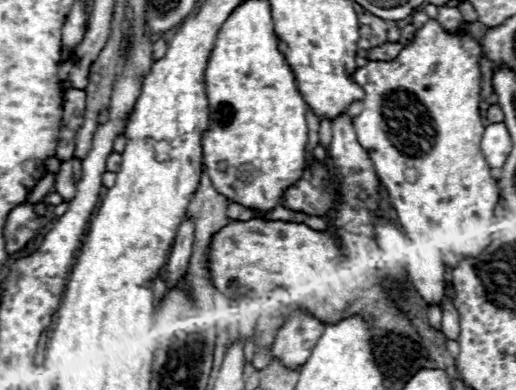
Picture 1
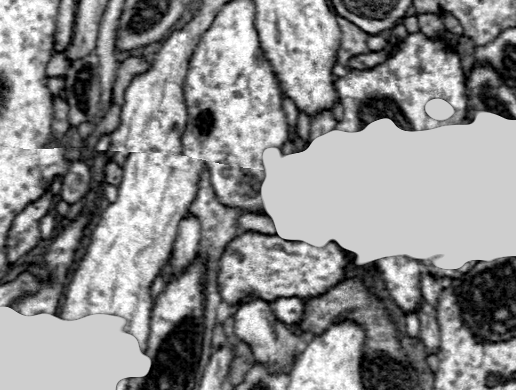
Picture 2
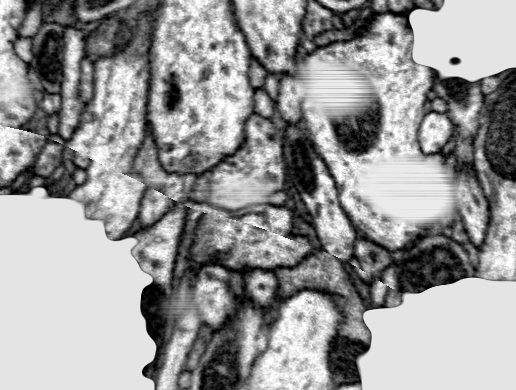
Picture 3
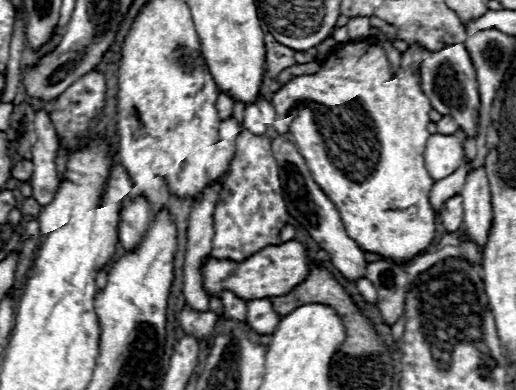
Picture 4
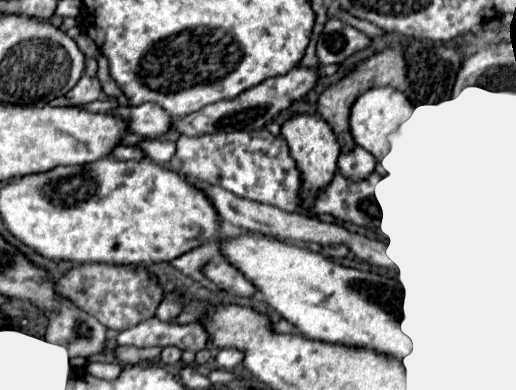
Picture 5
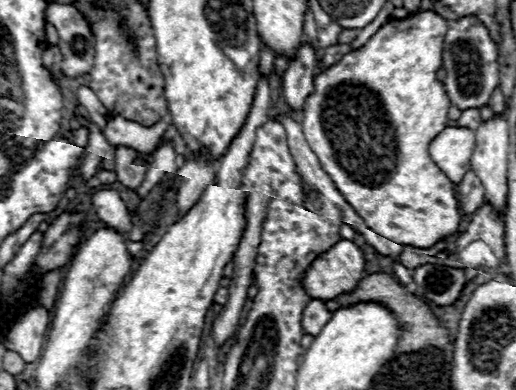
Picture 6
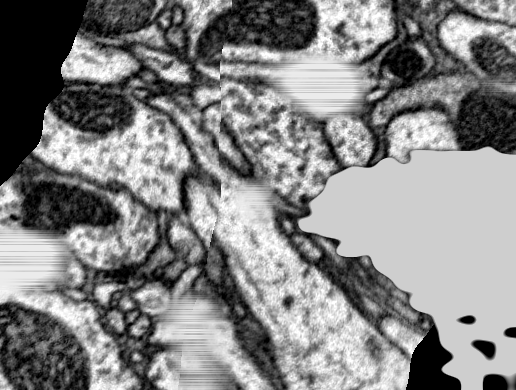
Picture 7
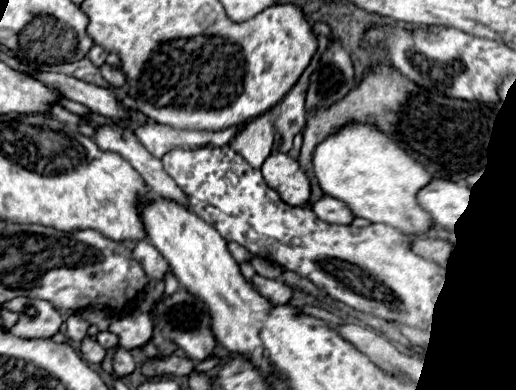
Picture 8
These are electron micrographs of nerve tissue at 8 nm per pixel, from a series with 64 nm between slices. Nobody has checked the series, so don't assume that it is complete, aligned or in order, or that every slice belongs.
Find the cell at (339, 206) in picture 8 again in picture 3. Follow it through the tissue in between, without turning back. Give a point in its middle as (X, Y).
(261, 286)

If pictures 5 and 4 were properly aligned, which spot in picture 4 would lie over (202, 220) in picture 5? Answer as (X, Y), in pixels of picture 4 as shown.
(193, 166)

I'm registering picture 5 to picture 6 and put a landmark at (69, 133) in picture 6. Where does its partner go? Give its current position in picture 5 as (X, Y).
(168, 362)

